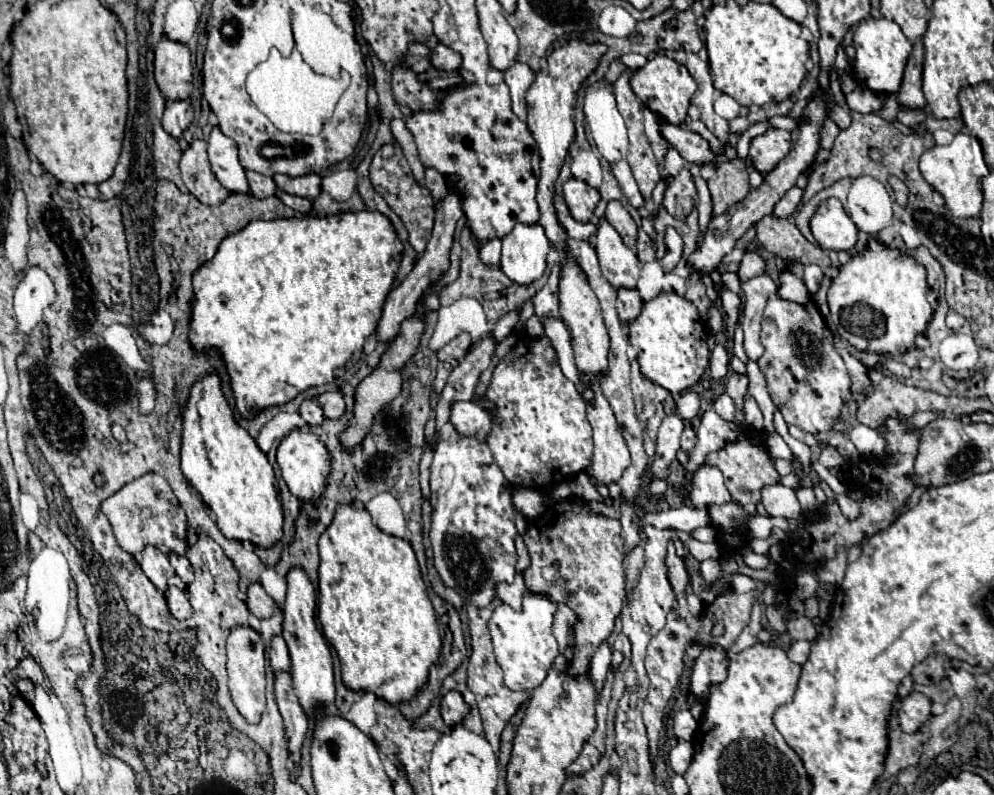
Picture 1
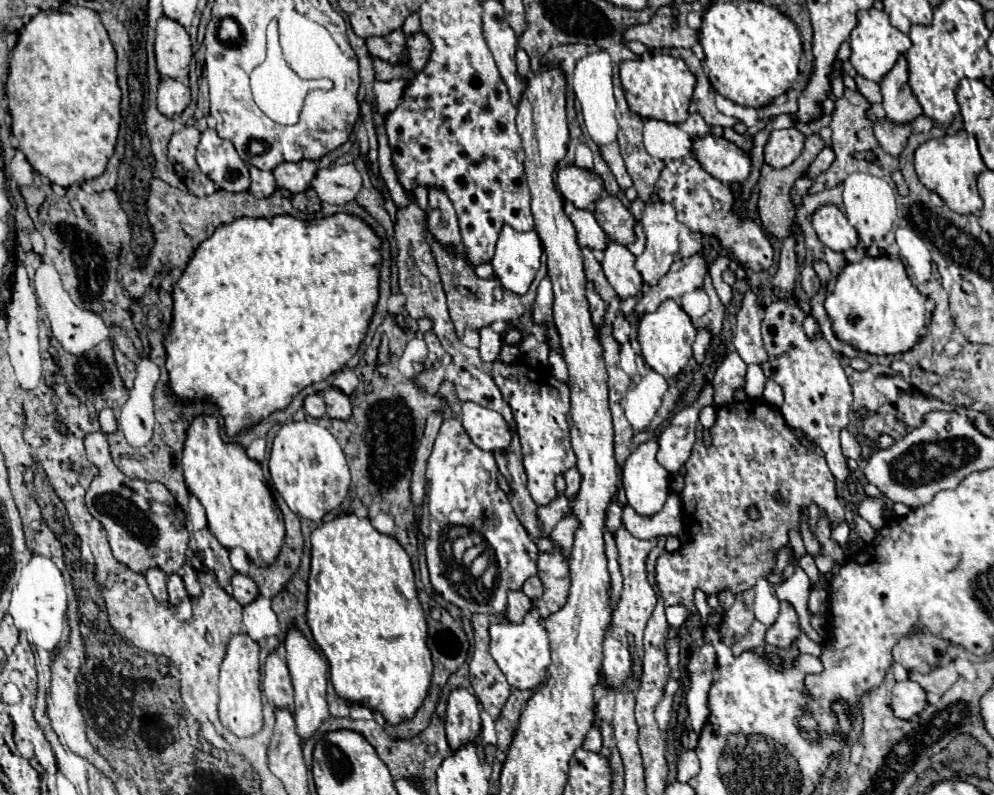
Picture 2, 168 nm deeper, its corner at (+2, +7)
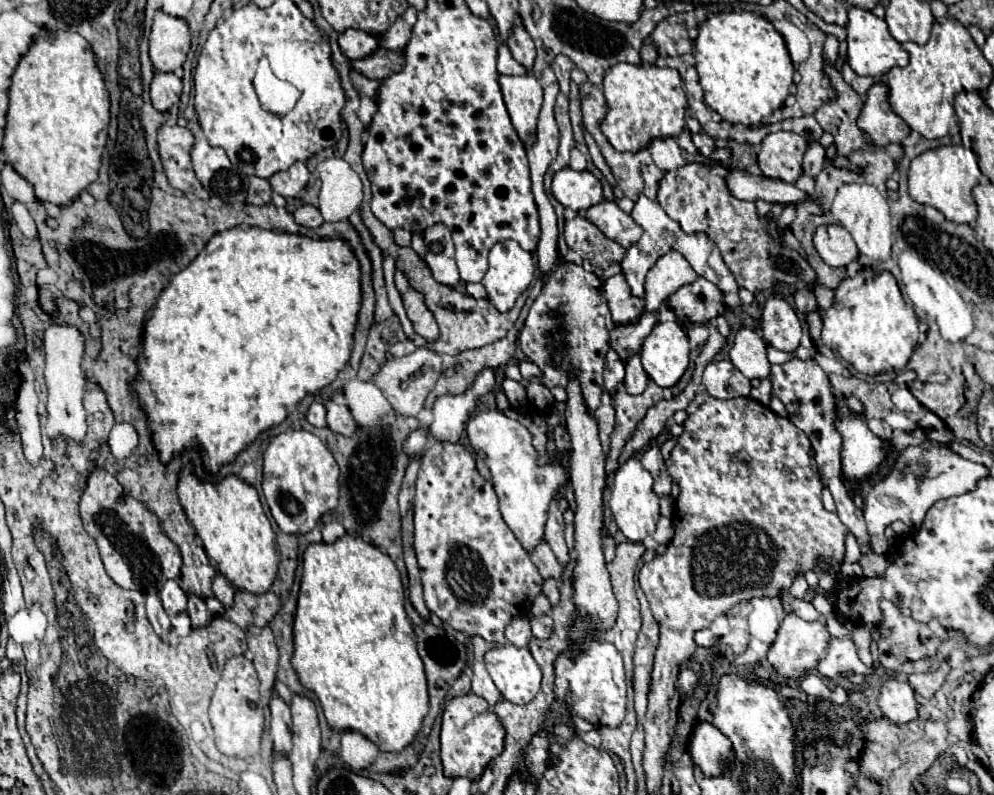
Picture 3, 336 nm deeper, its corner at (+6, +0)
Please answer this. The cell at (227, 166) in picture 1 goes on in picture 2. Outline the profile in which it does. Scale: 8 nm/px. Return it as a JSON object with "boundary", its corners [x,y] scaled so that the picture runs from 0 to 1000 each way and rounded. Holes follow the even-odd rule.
{"boundary":[[[207,162],[197,185],[197,203],[201,215],[207,218],[219,238],[243,243],[252,235],[249,208],[241,200],[235,182],[223,172],[215,162]]]}

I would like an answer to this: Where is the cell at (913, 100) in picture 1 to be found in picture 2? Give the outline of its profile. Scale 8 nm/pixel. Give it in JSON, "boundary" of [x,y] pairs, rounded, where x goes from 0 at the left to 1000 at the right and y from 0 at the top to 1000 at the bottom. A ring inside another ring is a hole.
{"boundary":[[[909,69],[903,72],[901,82],[891,92],[885,109],[887,109],[887,135],[897,155],[903,157],[918,155],[928,142],[913,107],[913,79]]]}

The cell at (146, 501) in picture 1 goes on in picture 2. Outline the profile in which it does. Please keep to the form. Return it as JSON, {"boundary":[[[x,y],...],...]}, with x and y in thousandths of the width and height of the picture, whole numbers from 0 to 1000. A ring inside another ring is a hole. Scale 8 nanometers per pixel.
{"boundary":[[[91,545],[85,552],[85,562],[89,580],[99,587],[99,597],[87,618],[87,638],[103,658],[113,698],[135,721],[147,721],[149,716],[165,716],[167,723],[179,721],[187,706],[189,668],[185,663],[187,648],[179,640],[177,628],[163,608],[133,603],[115,587],[105,545]]]}

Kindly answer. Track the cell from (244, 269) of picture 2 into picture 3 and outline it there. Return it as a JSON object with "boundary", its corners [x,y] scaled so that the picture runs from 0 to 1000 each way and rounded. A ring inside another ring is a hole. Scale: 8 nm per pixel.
{"boundary":[[[235,284],[231,289],[225,289],[225,292],[219,292],[211,299],[211,304],[207,307],[207,312],[195,325],[195,330],[185,337],[183,342],[175,345],[171,357],[163,365],[161,375],[159,375],[159,382],[153,392],[149,392],[149,403],[147,403],[147,410],[145,410],[145,450],[147,450],[147,460],[143,460],[143,470],[141,470],[141,478],[137,481],[137,493],[141,493],[141,508],[145,508],[145,516],[149,518],[149,536],[153,538],[153,553],[157,558],[157,566],[161,569],[161,579],[165,584],[169,584],[169,579],[173,576],[173,571],[181,569],[183,564],[197,564],[197,556],[201,558],[201,569],[203,569],[203,579],[205,579],[205,586],[211,591],[211,594],[219,594],[219,589],[223,584],[229,584],[233,581],[249,558],[256,556],[256,551],[264,543],[264,541],[270,541],[278,533],[282,533],[304,503],[308,496],[320,496],[326,486],[330,486],[332,481],[336,481],[336,475],[340,473],[340,468],[350,458],[350,450],[352,450],[352,443],[354,443],[354,435],[356,435],[356,413],[358,413],[358,405],[360,405],[360,392],[362,392],[362,385],[364,385],[364,362],[362,362],[362,330],[358,327],[352,307],[344,299],[312,299],[312,297],[304,297],[304,294],[292,294],[292,292],[284,292],[284,289],[266,289],[266,287],[243,287],[243,284]]]}

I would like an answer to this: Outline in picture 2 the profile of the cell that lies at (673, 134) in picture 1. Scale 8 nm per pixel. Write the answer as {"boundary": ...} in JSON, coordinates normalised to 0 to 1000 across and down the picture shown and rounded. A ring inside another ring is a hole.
{"boundary":[[[712,170],[708,175],[700,175],[698,197],[714,220],[734,233],[746,233],[757,215],[755,195],[728,172]]]}

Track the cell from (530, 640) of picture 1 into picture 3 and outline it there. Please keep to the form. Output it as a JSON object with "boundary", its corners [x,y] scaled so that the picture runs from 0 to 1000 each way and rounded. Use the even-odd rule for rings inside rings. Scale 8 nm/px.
{"boundary":[[[507,808],[505,813],[497,813],[489,820],[489,840],[499,860],[499,865],[505,870],[505,875],[517,886],[531,886],[541,870],[545,858],[545,843],[539,835],[535,820],[531,813],[521,815],[515,808]]]}

